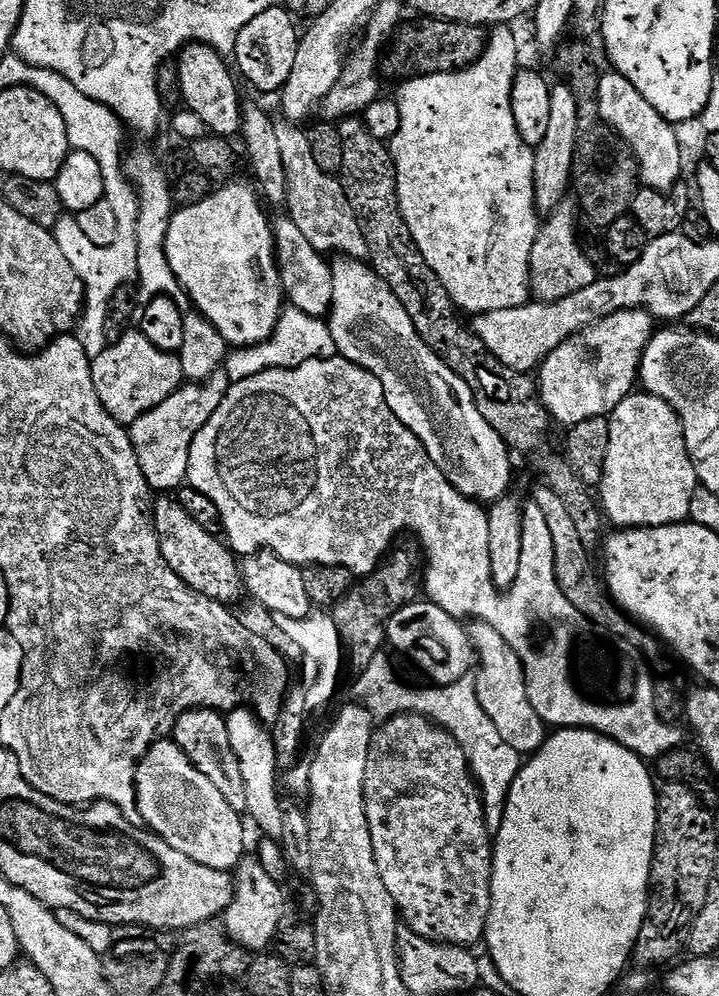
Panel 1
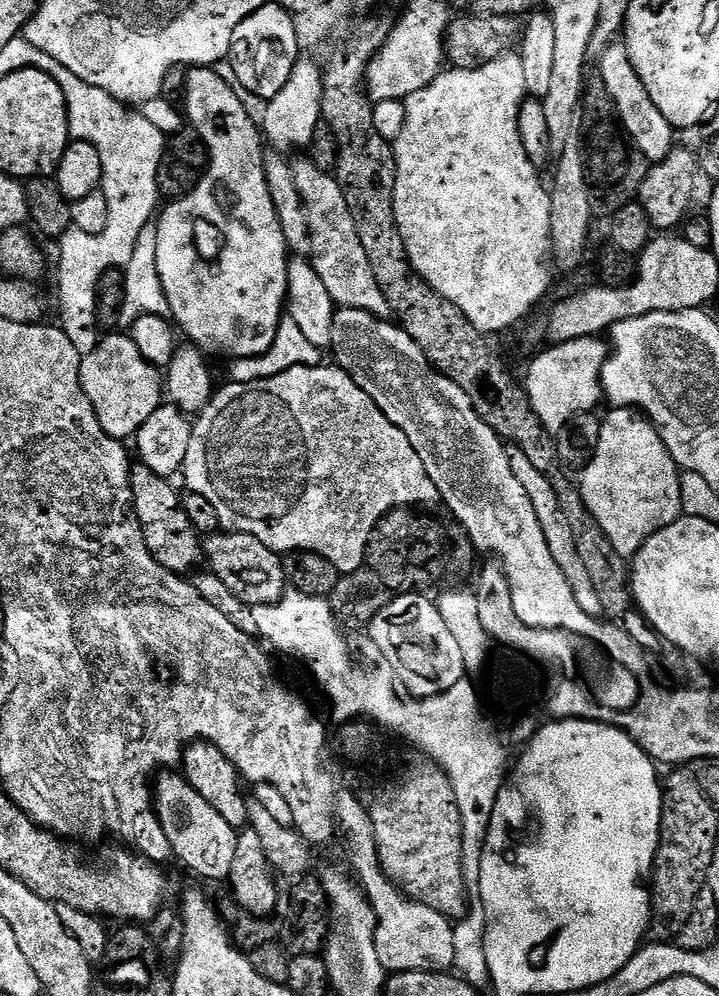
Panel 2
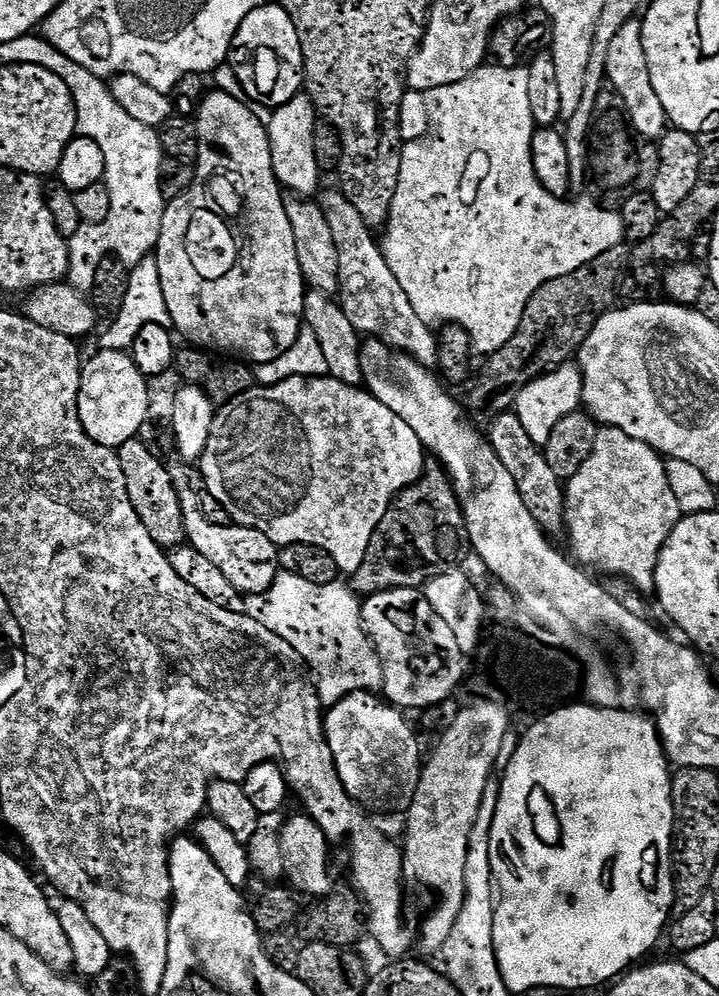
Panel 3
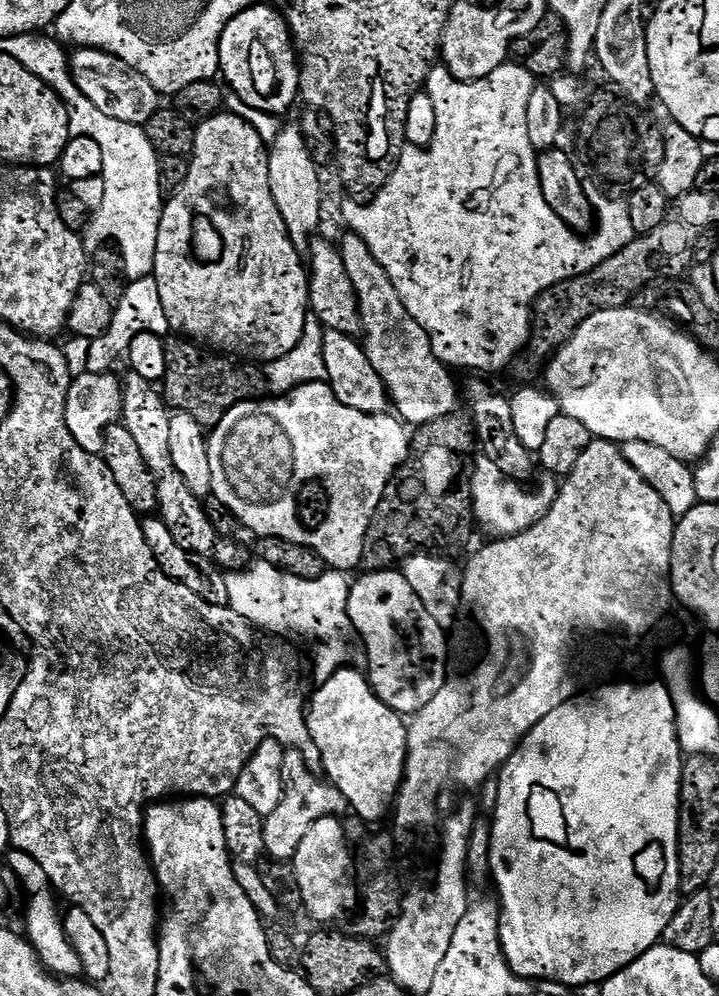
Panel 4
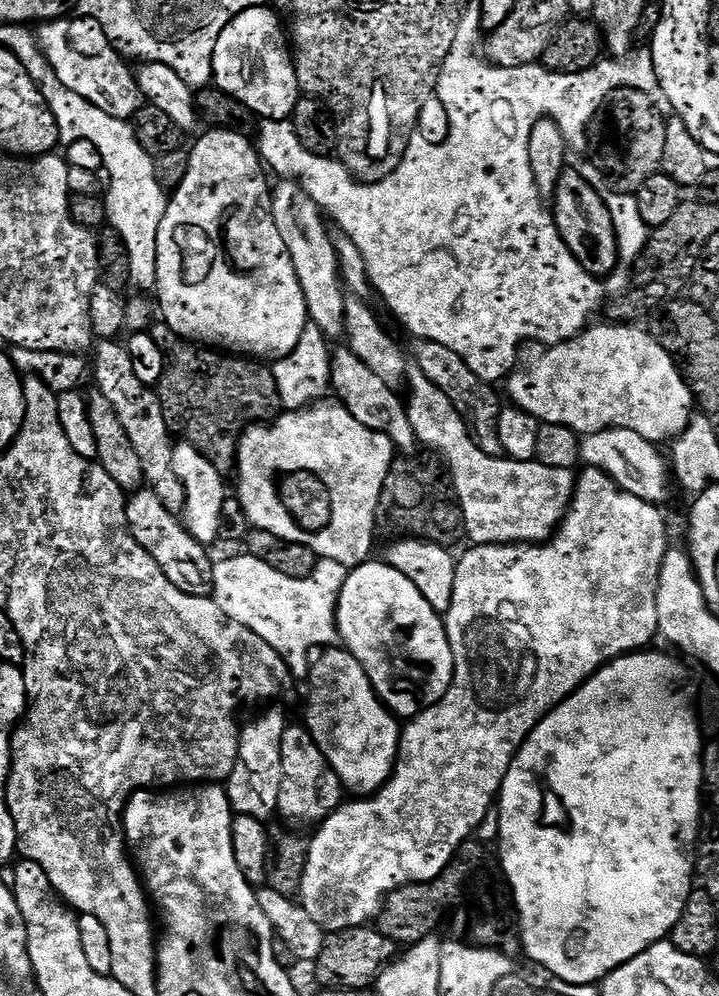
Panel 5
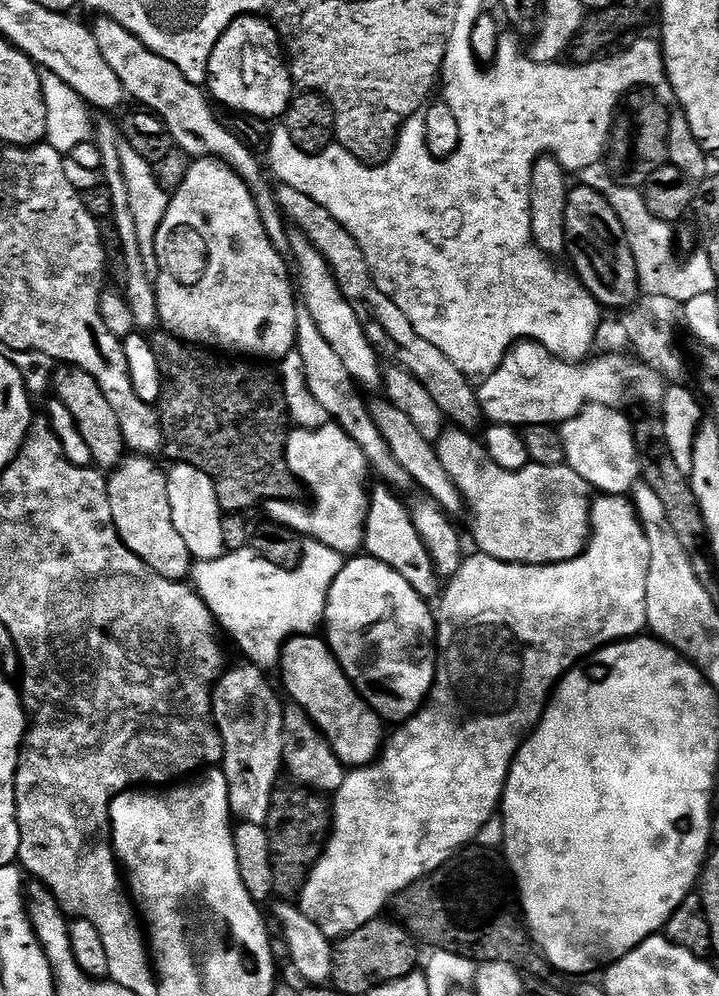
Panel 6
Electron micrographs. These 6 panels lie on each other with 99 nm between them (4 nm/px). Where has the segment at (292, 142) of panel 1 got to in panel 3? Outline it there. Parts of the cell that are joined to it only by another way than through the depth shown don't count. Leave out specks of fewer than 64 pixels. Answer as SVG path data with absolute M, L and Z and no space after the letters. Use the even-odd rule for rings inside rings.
M321 191L318 203L325 214L326 222L330 224L330 234L334 234L334 246L338 246L338 303L346 318L350 318L350 326L354 326L357 333L365 337L381 340L397 352L413 356L423 368L435 369L438 364L437 335L422 318L418 318L414 306L410 306L406 290L402 290L398 278L394 278L394 270L390 270L386 262L383 247L378 243L377 237L376 240L372 237L375 236L373 229L366 226L362 214L354 210L343 191L335 191Z

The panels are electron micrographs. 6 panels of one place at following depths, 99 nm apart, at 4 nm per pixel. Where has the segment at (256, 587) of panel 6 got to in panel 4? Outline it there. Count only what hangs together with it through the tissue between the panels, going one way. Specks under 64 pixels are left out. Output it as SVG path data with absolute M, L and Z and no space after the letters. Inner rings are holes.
M257 562L249 572L240 571L233 571L226 579L227 607L233 608L238 615L249 620L251 624L255 624L261 631L276 635L291 645L319 644L314 658L314 672L320 676L319 678L332 676L336 669L345 663L346 654L352 650L348 644L343 646L344 642L339 636L340 631L349 631L350 628L348 623L349 590L351 588L349 577L338 570L328 570L317 580L299 580L293 576L285 576L274 566L263 562Z

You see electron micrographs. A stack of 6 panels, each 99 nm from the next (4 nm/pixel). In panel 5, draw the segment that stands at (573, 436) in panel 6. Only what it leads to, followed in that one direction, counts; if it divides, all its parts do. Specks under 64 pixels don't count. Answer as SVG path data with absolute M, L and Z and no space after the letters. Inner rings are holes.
M604 428L601 432L587 433L580 442L580 459L589 468L601 468L624 492L634 494L646 502L664 506L674 488L670 464L660 453L661 449L651 444L642 434L625 428Z

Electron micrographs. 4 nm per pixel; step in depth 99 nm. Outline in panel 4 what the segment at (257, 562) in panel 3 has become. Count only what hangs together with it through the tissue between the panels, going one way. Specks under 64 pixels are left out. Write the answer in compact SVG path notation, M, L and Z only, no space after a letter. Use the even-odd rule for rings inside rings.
M135 374L123 377L124 386L124 414L122 422L126 430L136 440L138 450L142 450L142 458L146 458L146 466L156 479L158 486L158 516L164 525L174 534L174 542L182 546L182 550L197 552L200 556L214 557L215 563L221 569L232 570L237 567L240 552L235 548L235 543L222 538L212 525L211 518L205 511L201 497L195 496L186 486L182 474L178 474L178 466L174 466L174 458L170 458L170 411L163 395L156 392L153 385L146 378Z

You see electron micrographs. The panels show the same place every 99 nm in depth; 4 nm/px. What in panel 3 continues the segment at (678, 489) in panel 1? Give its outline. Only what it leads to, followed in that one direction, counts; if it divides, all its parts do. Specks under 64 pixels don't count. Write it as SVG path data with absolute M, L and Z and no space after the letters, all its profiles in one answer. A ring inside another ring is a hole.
M601 427L590 458L582 462L582 470L571 476L564 488L564 527L572 543L571 555L585 569L597 568L600 572L609 572L609 577L627 580L641 594L655 589L658 554L666 538L670 538L672 528L682 519L678 498L674 498L670 478L666 478L665 463L665 457L646 442L630 438L630 434L617 428Z

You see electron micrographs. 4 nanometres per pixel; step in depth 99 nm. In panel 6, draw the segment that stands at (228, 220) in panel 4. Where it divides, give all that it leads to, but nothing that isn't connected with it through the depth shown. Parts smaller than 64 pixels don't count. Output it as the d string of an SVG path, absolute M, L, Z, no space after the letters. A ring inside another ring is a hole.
M196 158L193 159L190 170L186 174L186 182L182 182L182 186L177 192L171 193L168 209L166 210L166 218L162 218L162 226L158 230L156 235L156 257L158 258L158 271L154 276L154 283L156 286L156 297L158 298L158 314L160 315L160 324L162 325L163 331L168 332L172 336L177 336L179 340L184 341L186 344L195 344L199 347L206 348L209 350L228 350L224 348L233 348L235 355L240 358L255 358L260 362L272 362L268 360L277 360L277 362L283 361L285 358L293 355L294 349L296 348L296 314L298 311L298 292L294 287L293 277L290 275L290 268L284 265L281 249L276 247L276 243L272 241L268 236L268 231L262 218L260 217L260 210L256 205L256 199L254 194L249 190L247 182L243 180L241 176L237 174L231 166L224 164L221 160L213 160L211 158Z

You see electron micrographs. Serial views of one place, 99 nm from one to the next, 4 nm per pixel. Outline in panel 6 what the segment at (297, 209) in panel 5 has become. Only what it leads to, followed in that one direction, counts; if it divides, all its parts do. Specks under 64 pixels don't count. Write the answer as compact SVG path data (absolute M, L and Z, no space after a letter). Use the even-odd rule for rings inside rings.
M296 230L290 236L290 253L296 259L294 264L294 274L298 279L298 290L302 295L303 307L314 318L318 330L322 330L322 336L330 346L334 346L334 354L342 358L342 366L350 374L350 378L355 380L361 389L369 393L379 393L384 387L385 369L380 368L381 353L368 340L368 335L364 329L364 323L358 318L354 306L342 294L338 286L338 278L330 270L326 258L313 246L303 232Z

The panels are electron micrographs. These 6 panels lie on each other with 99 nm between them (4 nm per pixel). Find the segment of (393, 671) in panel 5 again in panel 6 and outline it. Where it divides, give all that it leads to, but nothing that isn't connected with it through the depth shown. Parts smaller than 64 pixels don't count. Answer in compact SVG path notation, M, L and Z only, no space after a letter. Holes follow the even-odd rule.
M367 554L353 555L345 563L338 578L334 578L334 586L330 588L324 616L328 647L338 654L361 685L372 684L376 691L376 713L385 721L411 720L429 703L433 695L431 692L436 684L436 660L438 664L438 620L433 609L431 612L428 608L431 608L429 601L418 595L414 586L410 586L410 582L406 582L398 570L390 570L386 562L378 562Z

